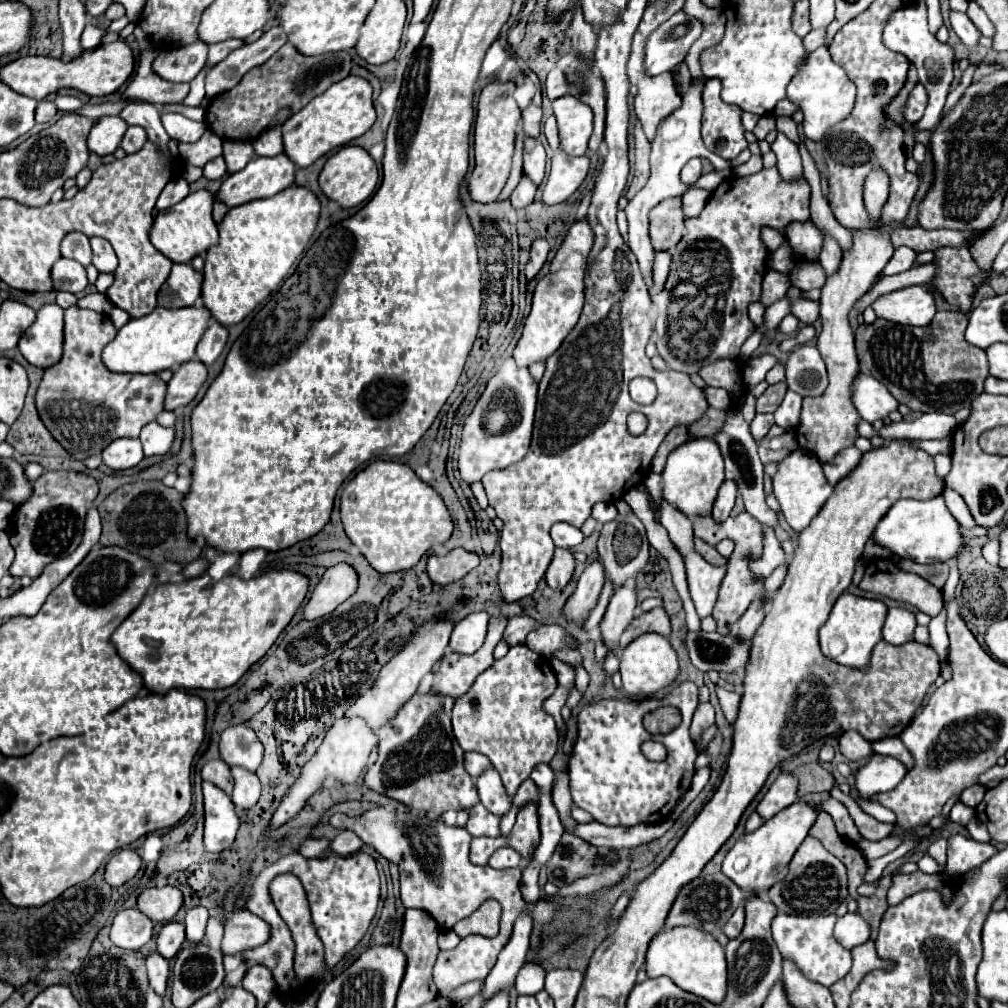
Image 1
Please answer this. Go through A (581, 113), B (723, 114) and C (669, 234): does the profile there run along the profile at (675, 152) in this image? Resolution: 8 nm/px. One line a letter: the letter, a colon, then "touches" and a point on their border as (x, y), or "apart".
A: apart
B: touches (701, 127)
C: touches (648, 220)

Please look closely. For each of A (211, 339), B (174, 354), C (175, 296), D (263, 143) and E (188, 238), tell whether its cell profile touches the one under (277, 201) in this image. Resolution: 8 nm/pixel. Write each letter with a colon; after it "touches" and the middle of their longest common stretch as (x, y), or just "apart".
A: touches (219, 322)
B: touches (209, 310)
C: touches (201, 284)
D: apart
E: touches (217, 239)

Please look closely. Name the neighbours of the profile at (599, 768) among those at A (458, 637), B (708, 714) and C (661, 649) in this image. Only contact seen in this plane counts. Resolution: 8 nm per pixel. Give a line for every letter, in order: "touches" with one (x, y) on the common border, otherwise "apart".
A: apart
B: touches (689, 730)
C: touches (649, 697)

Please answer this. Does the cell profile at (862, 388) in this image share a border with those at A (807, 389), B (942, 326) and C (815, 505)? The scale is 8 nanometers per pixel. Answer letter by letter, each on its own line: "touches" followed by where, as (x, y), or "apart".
A: apart
B: touches (882, 385)
C: apart

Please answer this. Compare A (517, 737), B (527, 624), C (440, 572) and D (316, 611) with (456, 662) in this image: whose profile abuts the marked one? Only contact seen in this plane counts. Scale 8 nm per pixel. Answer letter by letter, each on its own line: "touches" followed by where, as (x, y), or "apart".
A: touches (475, 679)
B: touches (503, 629)
C: apart
D: apart

